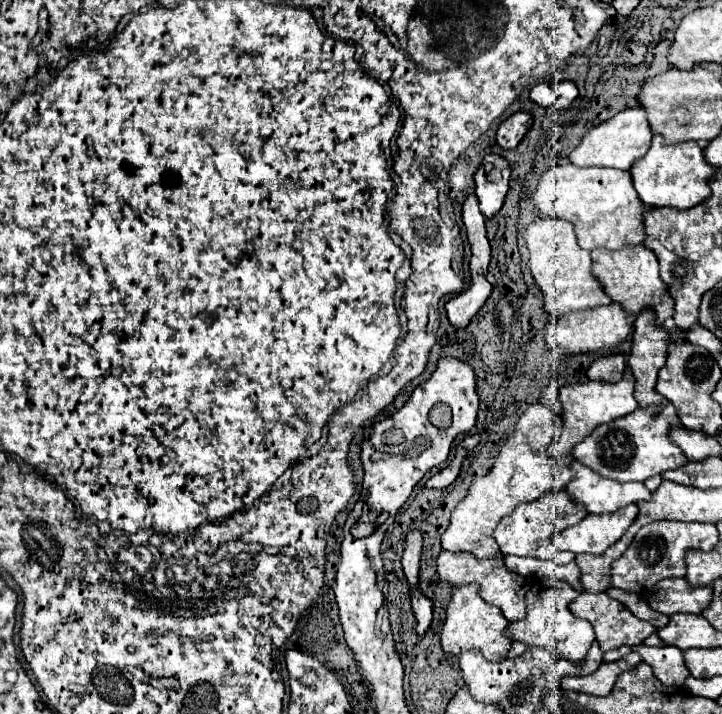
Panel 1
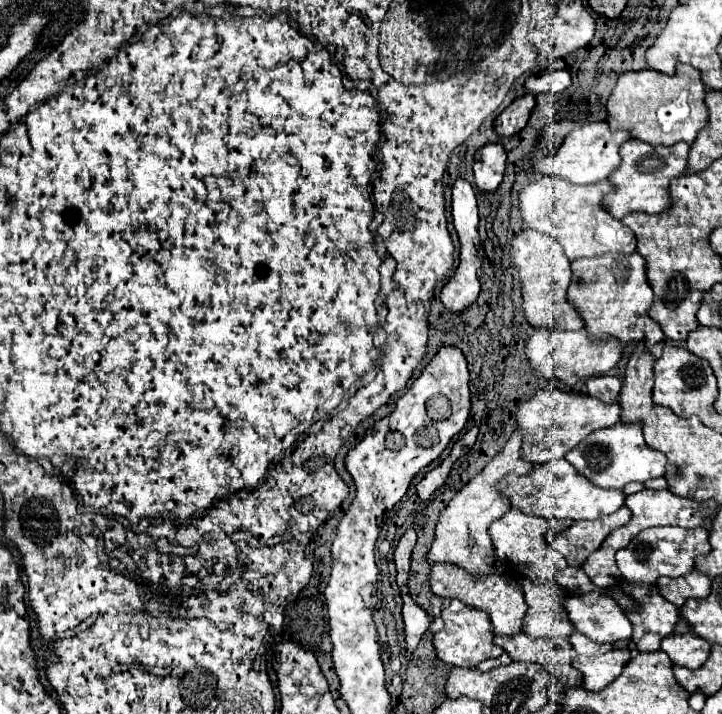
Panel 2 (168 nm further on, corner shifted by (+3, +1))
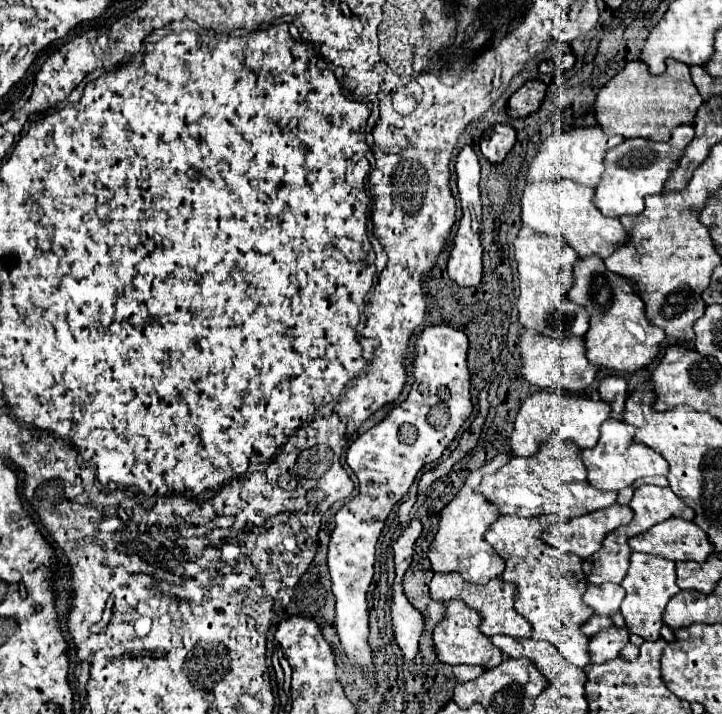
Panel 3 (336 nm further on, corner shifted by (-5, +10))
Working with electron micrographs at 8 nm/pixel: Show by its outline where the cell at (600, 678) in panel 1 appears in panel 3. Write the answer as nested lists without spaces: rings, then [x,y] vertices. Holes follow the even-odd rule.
[[[616,626],[596,634],[590,640],[590,658],[592,664],[604,664],[620,656],[620,650],[628,644],[628,630],[618,630]]]

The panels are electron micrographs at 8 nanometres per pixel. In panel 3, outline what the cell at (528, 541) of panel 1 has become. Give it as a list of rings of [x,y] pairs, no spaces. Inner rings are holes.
[[[500,516],[486,532],[486,542],[504,558],[506,570],[502,578],[518,586],[514,608],[532,624],[532,638],[552,642],[570,664],[584,668],[590,664],[588,638],[580,632],[580,626],[594,614],[582,602],[582,594],[588,586],[582,566],[576,566],[574,554],[564,554],[542,540],[548,516],[520,518]]]

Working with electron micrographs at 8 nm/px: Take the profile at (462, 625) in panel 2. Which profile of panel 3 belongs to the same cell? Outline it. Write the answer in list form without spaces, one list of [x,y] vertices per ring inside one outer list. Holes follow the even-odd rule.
[[[450,600],[446,604],[446,620],[434,628],[434,648],[436,648],[438,660],[450,666],[454,664],[482,664],[486,668],[498,666],[502,662],[502,652],[498,646],[490,642],[486,634],[482,634],[480,622],[482,618],[476,610],[472,610],[460,600]]]

